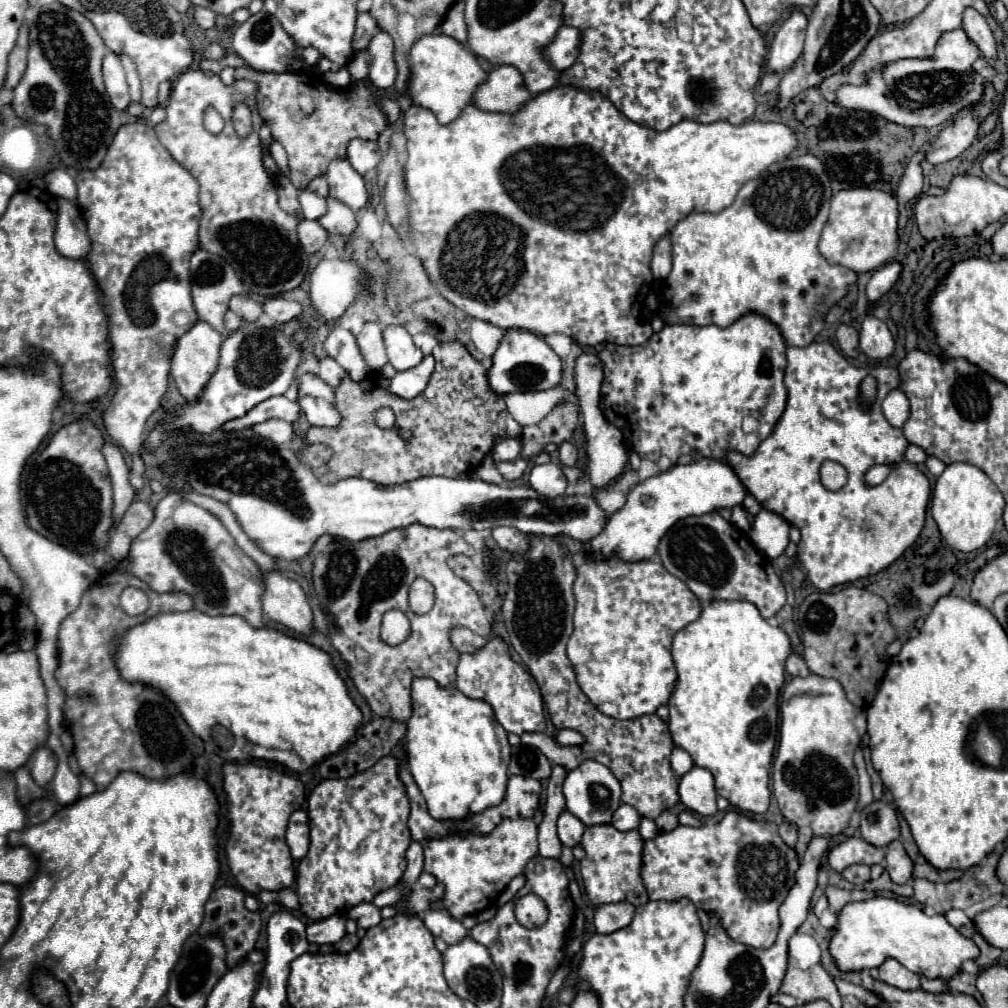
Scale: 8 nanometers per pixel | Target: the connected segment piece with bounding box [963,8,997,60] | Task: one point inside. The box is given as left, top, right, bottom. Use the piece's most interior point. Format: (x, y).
(977, 27)

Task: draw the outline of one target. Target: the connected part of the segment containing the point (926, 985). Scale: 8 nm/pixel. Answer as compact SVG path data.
M921 978L921 986L923 986L923 990L927 990L927 992L935 992L935 994L939 994L939 992L945 992L945 980L941 980L941 978L935 978L935 980L929 980L929 978Z

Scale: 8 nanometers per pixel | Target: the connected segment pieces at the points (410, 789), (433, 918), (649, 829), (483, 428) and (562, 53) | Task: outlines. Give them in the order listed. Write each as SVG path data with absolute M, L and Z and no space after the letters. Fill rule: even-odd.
M399 758L399 778L405 784L407 796L409 796L409 806L411 806L411 814L409 814L409 830L411 836L417 842L425 842L431 838L439 838L445 836L451 828L455 826L463 826L465 822L457 820L457 822L441 822L441 820L431 820L425 800L419 792L419 788L415 788L415 782L411 780L411 776L407 774L407 764L405 758Z
M429 910L423 916L423 922L431 930L433 936L443 938L447 944L457 944L459 940L463 940L469 934L469 930L459 920L451 920L451 916L447 916L447 912Z
M643 818L641 826L639 826L639 834L643 836L643 840L651 840L651 838L655 838L659 834L659 830L657 830L657 826L655 826L655 822L651 818Z
M445 342L435 346L433 358L437 362L435 372L427 384L427 388L415 398L415 400L403 400L395 394L391 394L387 388L389 380L383 378L379 372L369 374L361 382L353 382L349 376L343 378L339 388L335 390L337 396L337 408L343 416L343 422L339 428L309 428L305 440L309 444L323 442L333 448L333 458L329 460L329 484L335 484L343 478L367 478L371 482L391 486L401 484L407 480L415 480L421 476L449 476L457 478L465 474L467 470L473 470L481 464L483 456L495 446L497 438L511 438L521 434L521 426L511 418L511 414L505 408L505 402L501 396L497 396L487 382L487 370L481 362L477 362L461 342ZM379 408L391 408L395 412L395 426L389 430L381 430L375 424L375 412ZM399 428L407 428L413 432L411 442L403 442L399 436Z
M561 26L555 40L545 48L545 60L557 70L567 70L575 64L581 46L581 32L573 26Z

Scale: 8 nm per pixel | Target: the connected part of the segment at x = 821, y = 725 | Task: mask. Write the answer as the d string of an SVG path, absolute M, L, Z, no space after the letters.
M809 674L807 678L793 678L781 690L781 730L779 730L779 748L773 760L773 796L777 798L779 810L795 826L807 826L813 834L837 836L847 828L851 814L859 798L857 770L853 764L853 752L859 746L867 730L865 710L853 706L843 692L843 686L837 680Z

